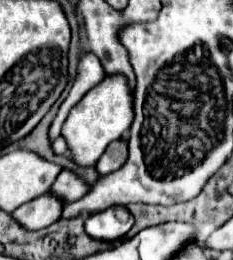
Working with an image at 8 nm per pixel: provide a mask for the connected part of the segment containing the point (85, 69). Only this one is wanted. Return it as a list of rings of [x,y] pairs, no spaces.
[[[87,54],[79,60],[79,70],[77,70],[77,80],[75,84],[71,86],[67,98],[63,100],[63,104],[59,106],[59,112],[55,116],[55,120],[51,122],[51,142],[59,136],[61,132],[61,126],[69,114],[69,110],[79,102],[79,98],[83,98],[95,84],[99,84],[99,80],[105,78],[105,72],[103,72],[103,66],[99,64],[99,58],[93,56],[93,54]]]

